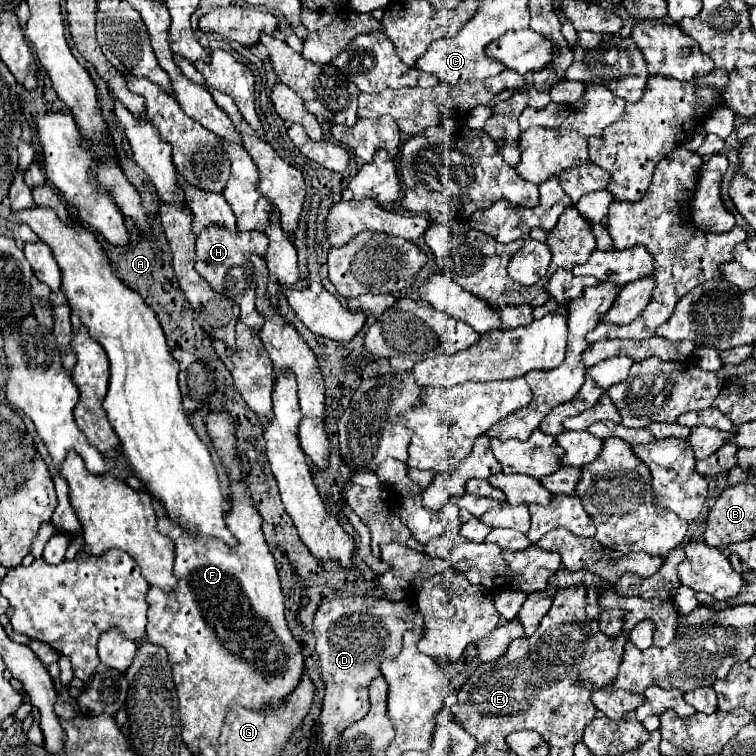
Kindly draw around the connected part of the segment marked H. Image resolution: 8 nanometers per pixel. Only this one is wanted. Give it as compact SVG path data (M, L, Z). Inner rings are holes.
M212 224L206 226L198 238L196 238L196 262L194 268L196 272L202 274L202 278L212 286L214 292L224 294L226 298L232 298L232 302L240 308L240 320L246 326L252 326L252 330L260 330L264 320L254 308L254 284L252 284L252 266L246 264L248 260L244 258L246 252L256 252L264 256L264 250L268 248L268 238L262 232L250 230L250 232L230 232L224 226Z

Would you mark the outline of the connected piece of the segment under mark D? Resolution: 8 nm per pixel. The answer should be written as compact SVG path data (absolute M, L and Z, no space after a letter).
M334 598L324 602L314 614L314 638L320 664L320 676L326 688L322 702L322 742L324 750L354 720L368 714L368 682L380 676L380 662L394 658L402 650L402 636L408 628L422 626L420 612L408 600L388 602L380 598Z

